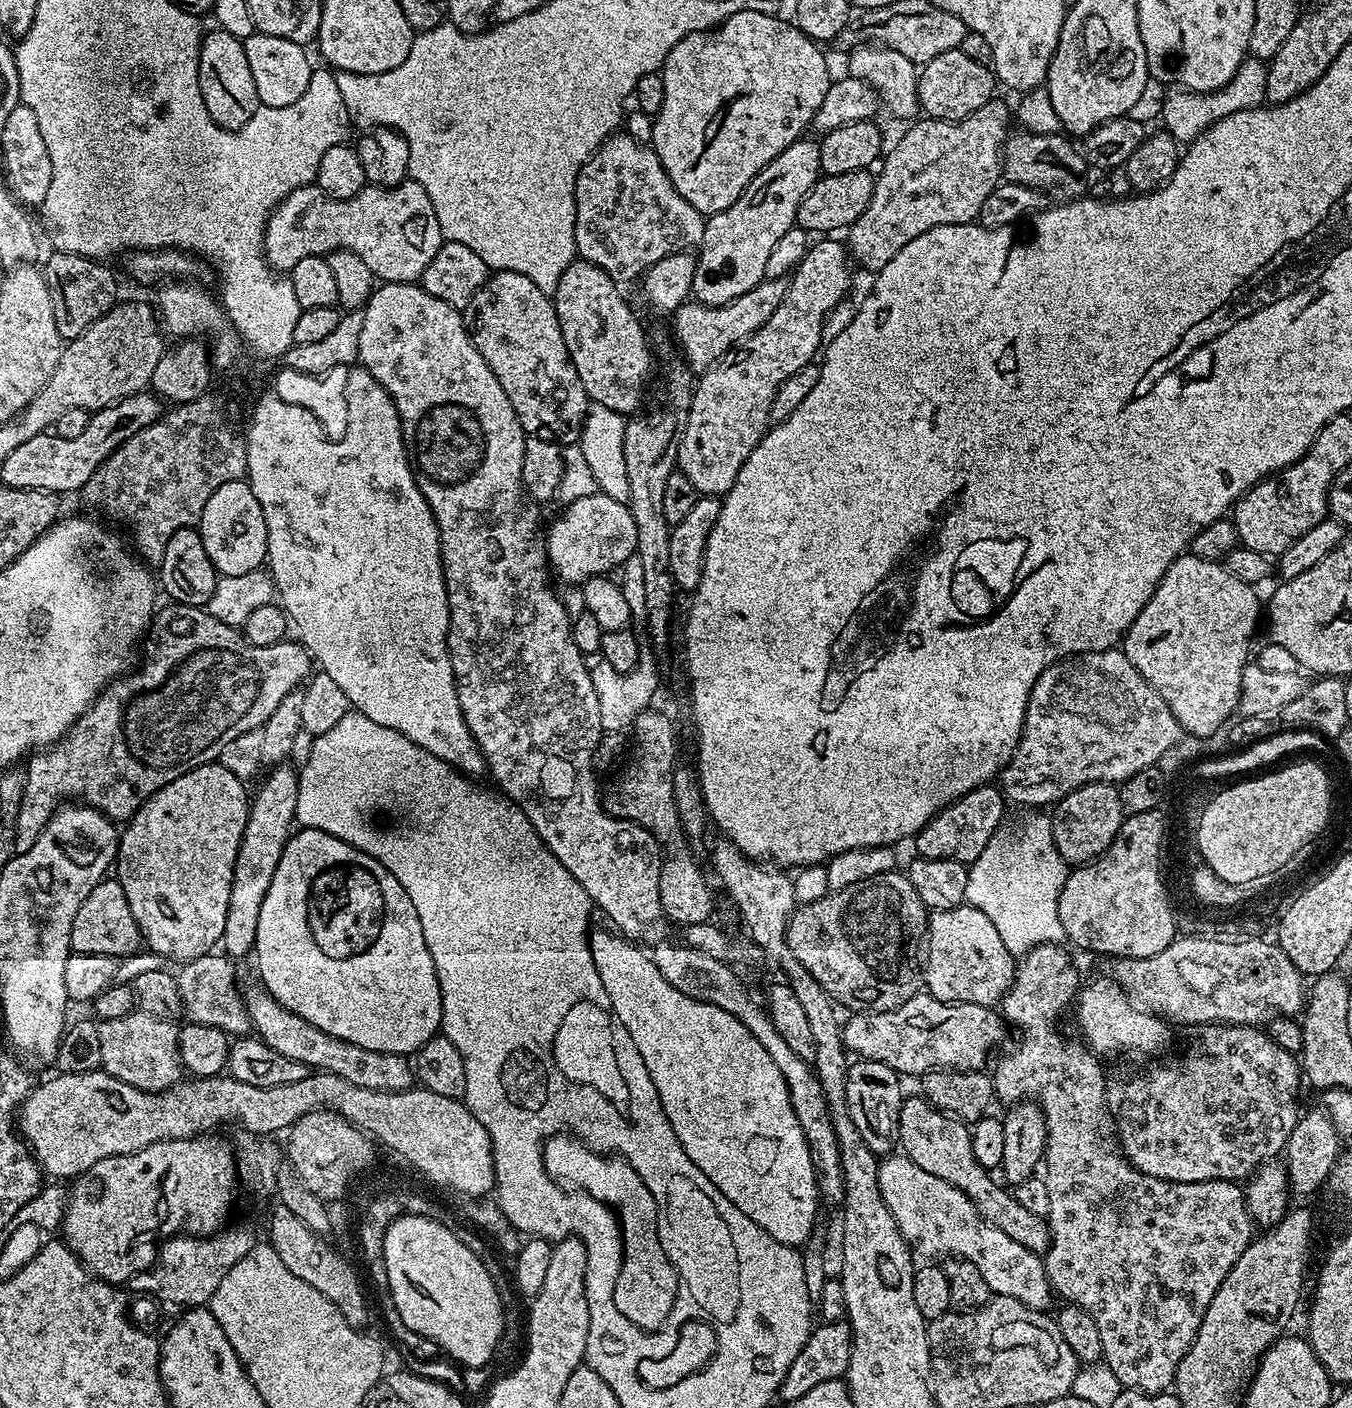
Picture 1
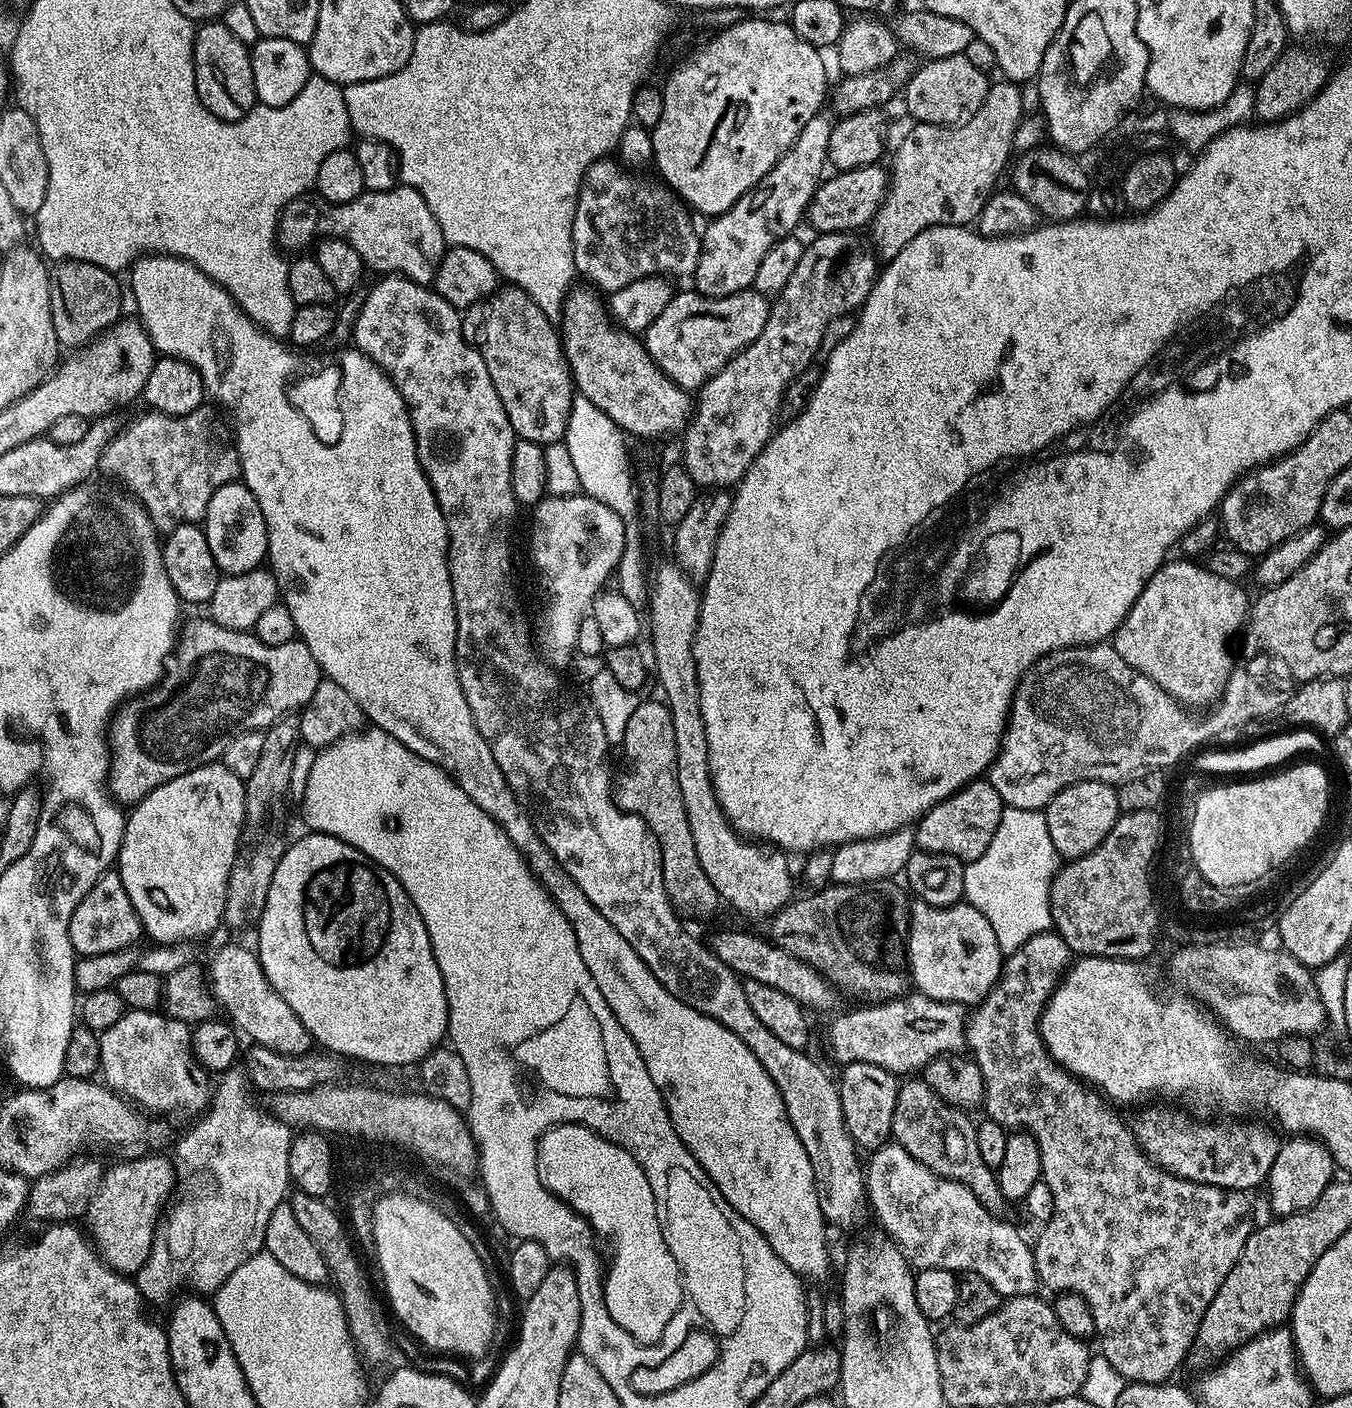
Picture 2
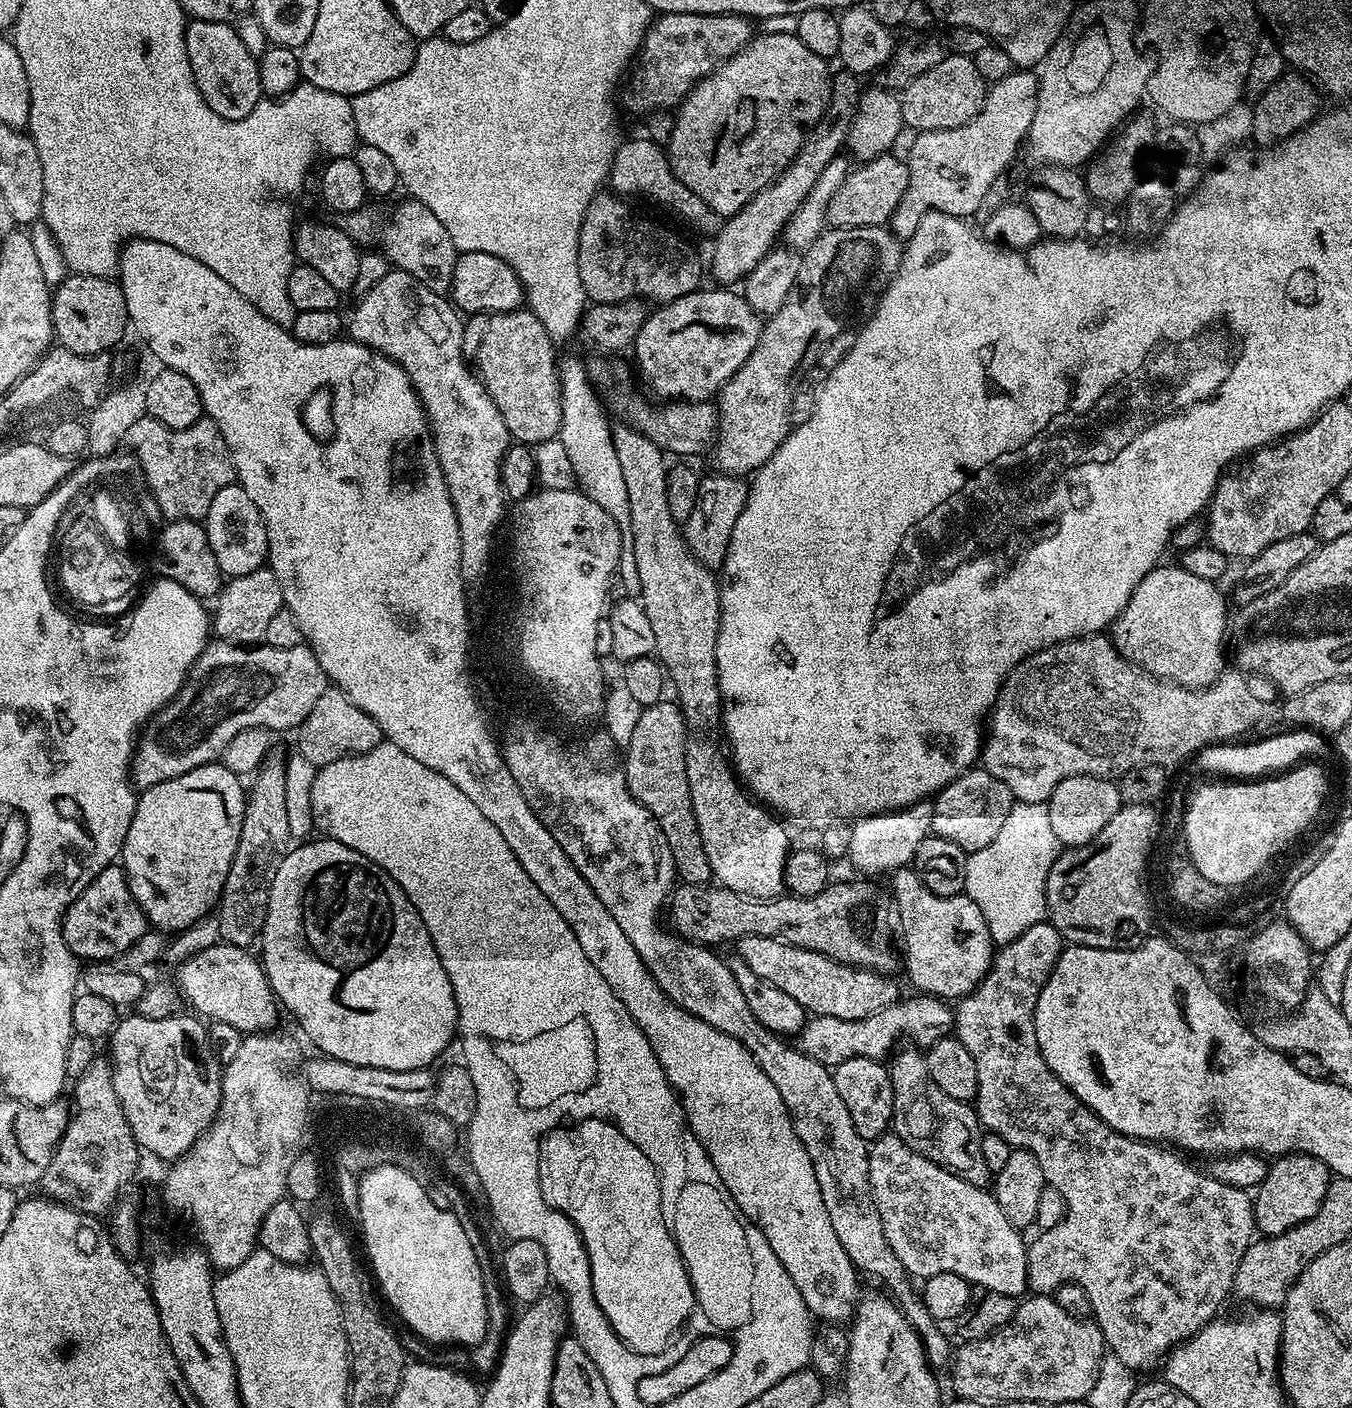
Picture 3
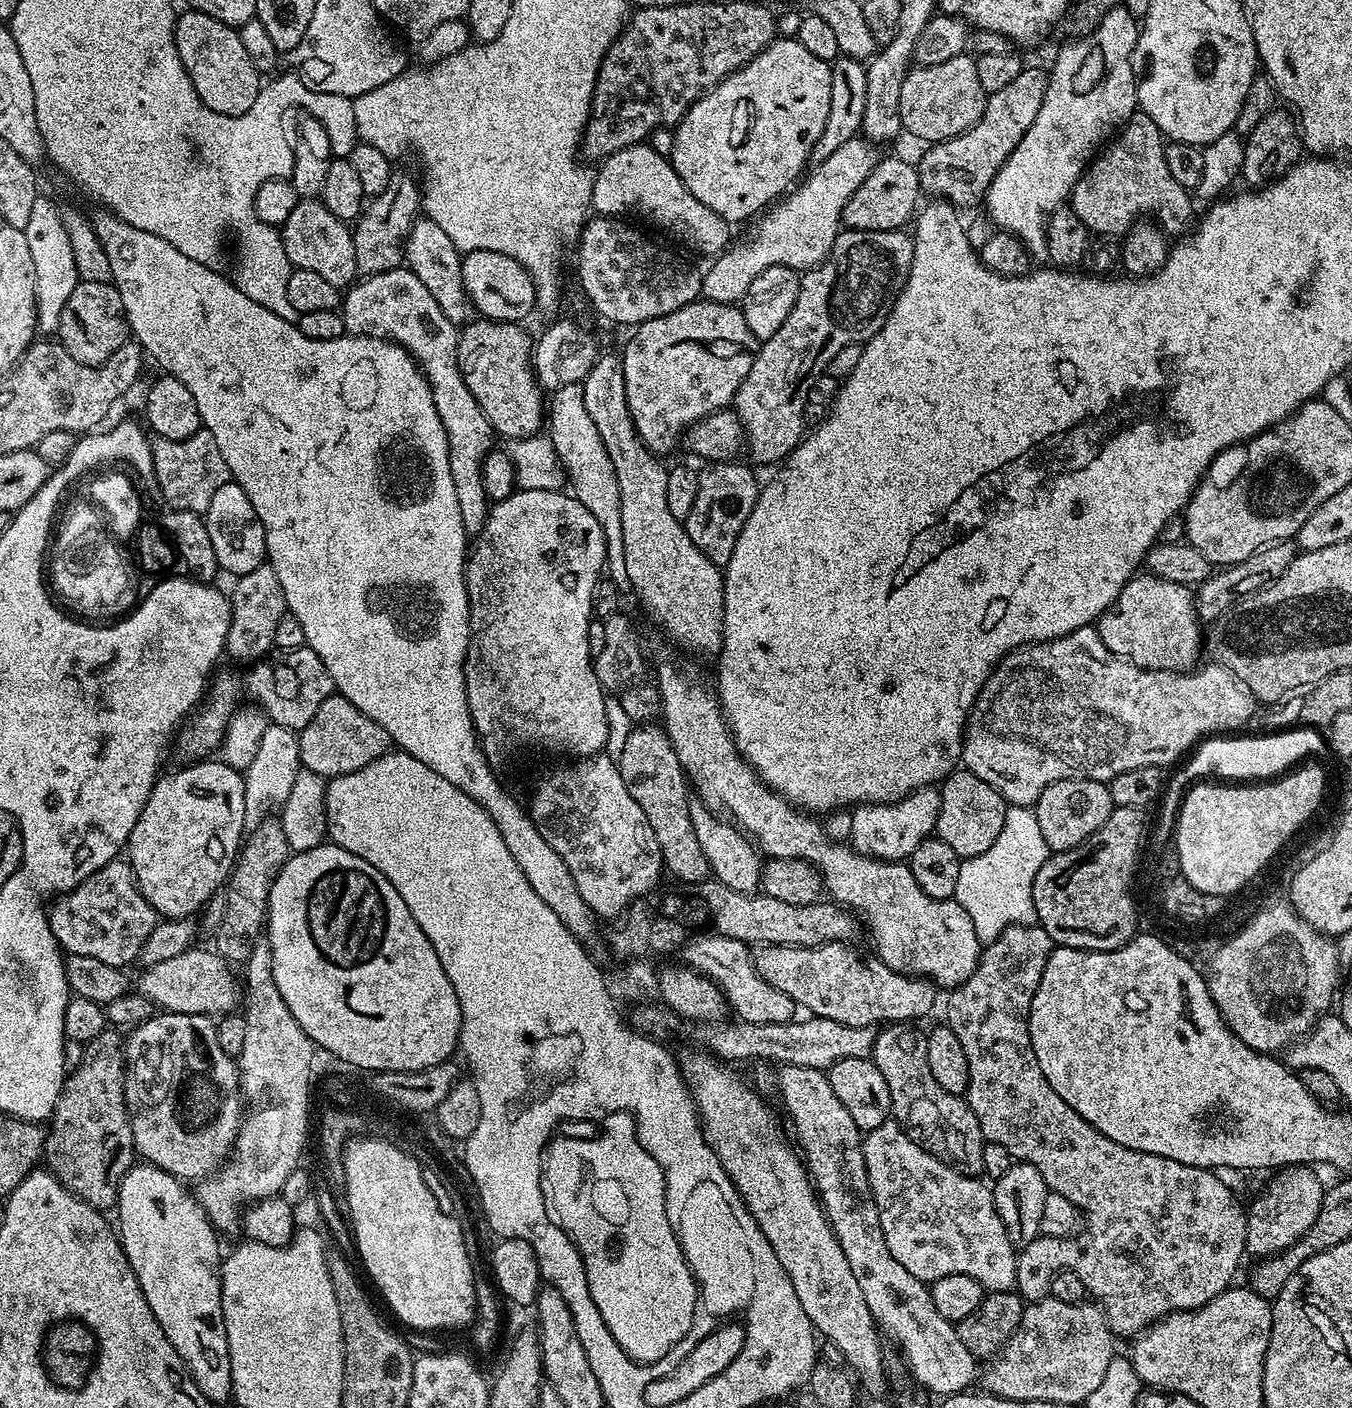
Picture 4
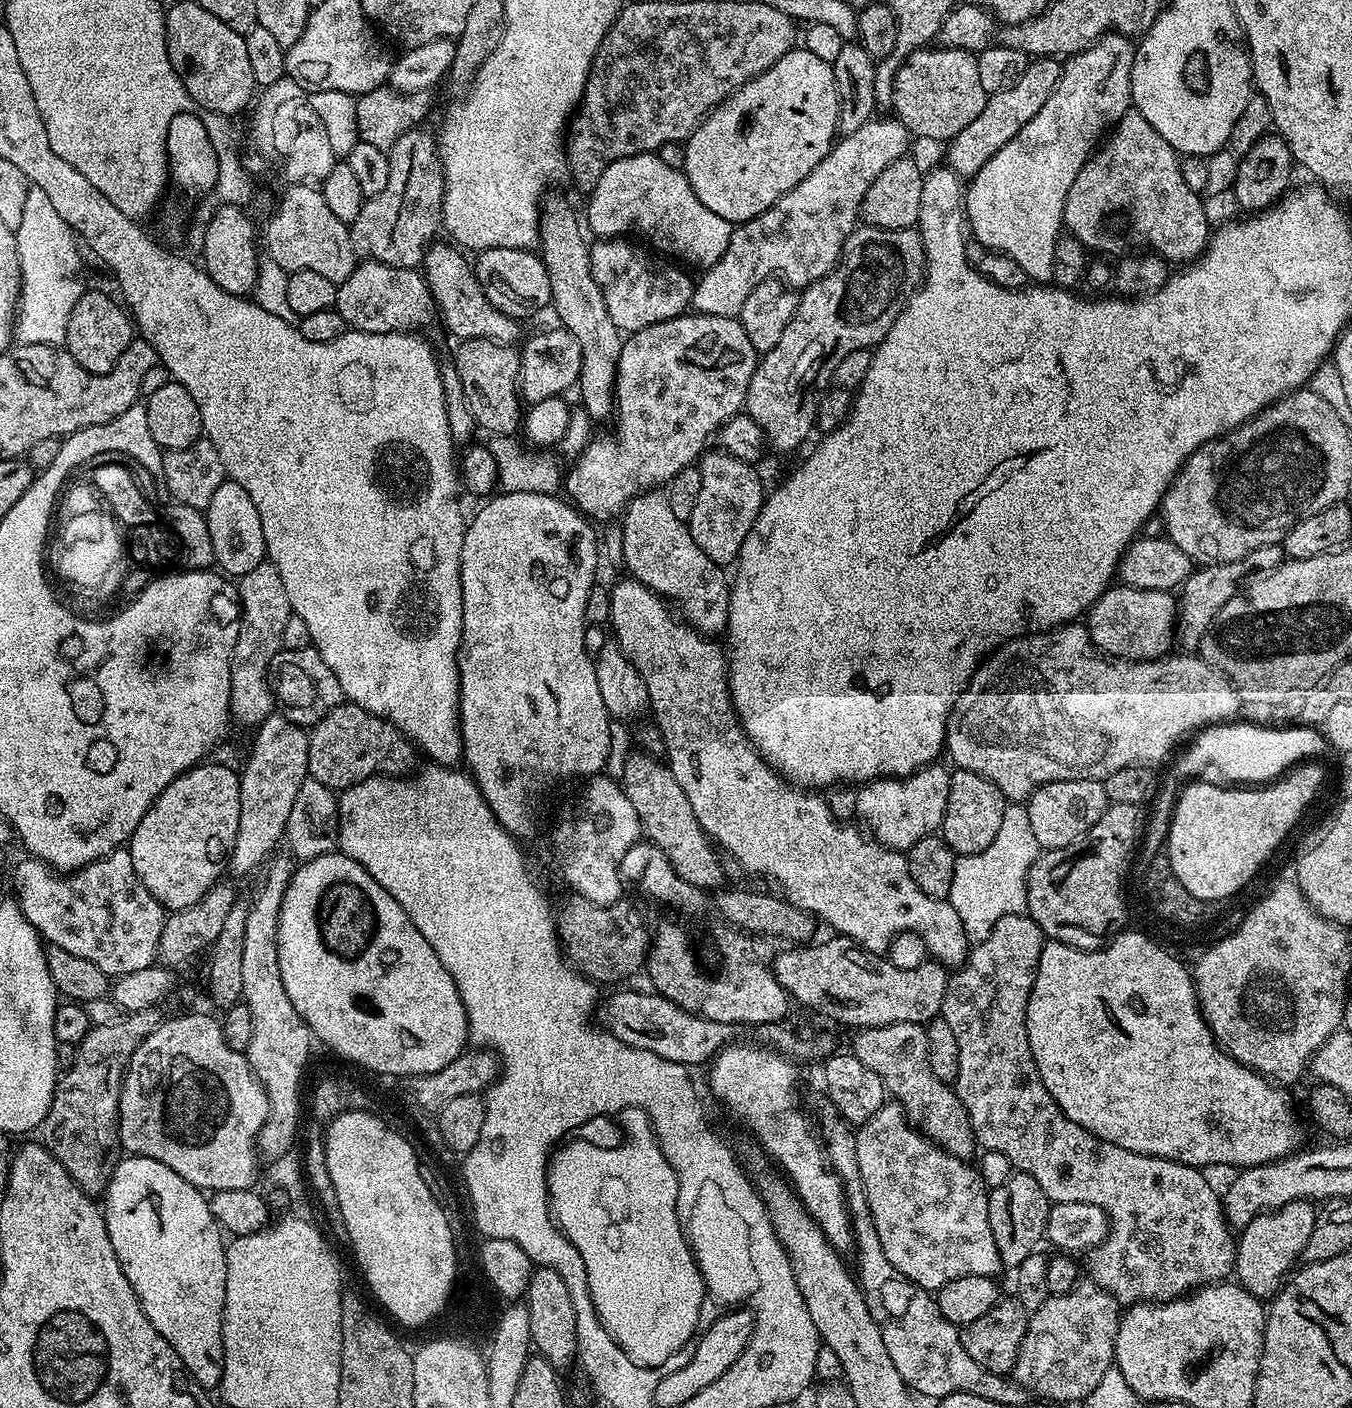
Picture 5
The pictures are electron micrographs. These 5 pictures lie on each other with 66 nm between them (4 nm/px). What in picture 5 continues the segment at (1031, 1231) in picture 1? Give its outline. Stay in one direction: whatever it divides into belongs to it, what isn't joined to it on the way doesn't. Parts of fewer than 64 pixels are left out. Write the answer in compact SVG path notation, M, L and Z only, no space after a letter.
M891 1024L890 1026L878 1026L877 1028L861 1028L855 1033L852 1040L851 1055L856 1056L874 1074L878 1074L884 1083L885 1093L904 1110L905 1117L916 1131L928 1137L929 1140L943 1148L946 1154L950 1154L959 1160L971 1161L977 1155L978 1145L976 1135L970 1126L970 1118L966 1114L966 1106L956 1097L956 1090L952 1084L944 1084L930 1070L930 1058L926 1058L926 1034L925 1025L922 1024Z

